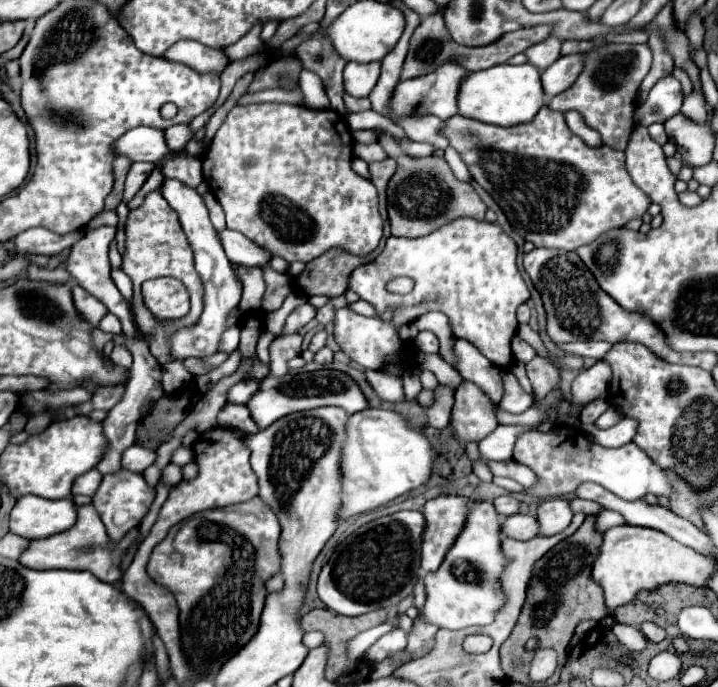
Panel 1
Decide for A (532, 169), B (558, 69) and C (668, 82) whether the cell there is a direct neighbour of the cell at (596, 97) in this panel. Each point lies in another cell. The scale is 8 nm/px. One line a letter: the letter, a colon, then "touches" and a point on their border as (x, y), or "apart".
A: touches (613, 148)
B: touches (573, 82)
C: touches (634, 113)

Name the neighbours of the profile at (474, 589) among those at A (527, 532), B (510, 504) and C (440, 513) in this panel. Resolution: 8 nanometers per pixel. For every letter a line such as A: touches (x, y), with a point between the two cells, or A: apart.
A: touches (501, 527)
B: touches (497, 510)
C: touches (454, 541)

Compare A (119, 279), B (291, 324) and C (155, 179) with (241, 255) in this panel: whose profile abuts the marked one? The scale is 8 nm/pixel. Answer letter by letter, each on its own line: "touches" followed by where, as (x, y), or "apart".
A: apart
B: apart
C: apart

